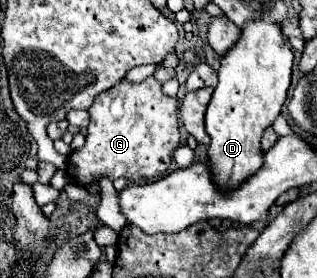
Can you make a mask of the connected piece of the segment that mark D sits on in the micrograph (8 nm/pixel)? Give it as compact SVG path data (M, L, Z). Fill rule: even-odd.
M261 19L249 21L247 27L243 27L241 41L223 55L219 85L213 91L205 115L205 129L211 137L207 149L209 171L221 191L239 187L261 169L261 137L263 131L281 115L291 85L291 67L293 51L281 33L281 27Z

